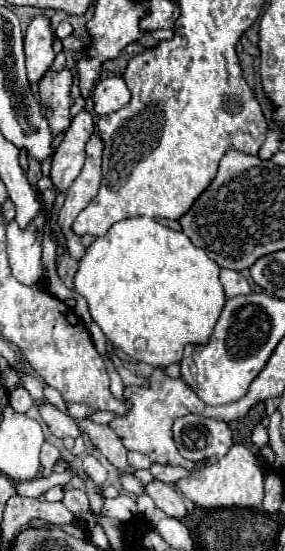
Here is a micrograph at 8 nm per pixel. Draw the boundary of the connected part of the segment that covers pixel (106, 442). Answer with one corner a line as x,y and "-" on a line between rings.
76,420
80,428
84,428
92,440
92,444
118,468
124,470
128,474
134,474
136,468
132,468
126,460
128,450
120,444
120,438
116,436
116,432
112,432
112,428
102,426
102,424
94,424
92,420

